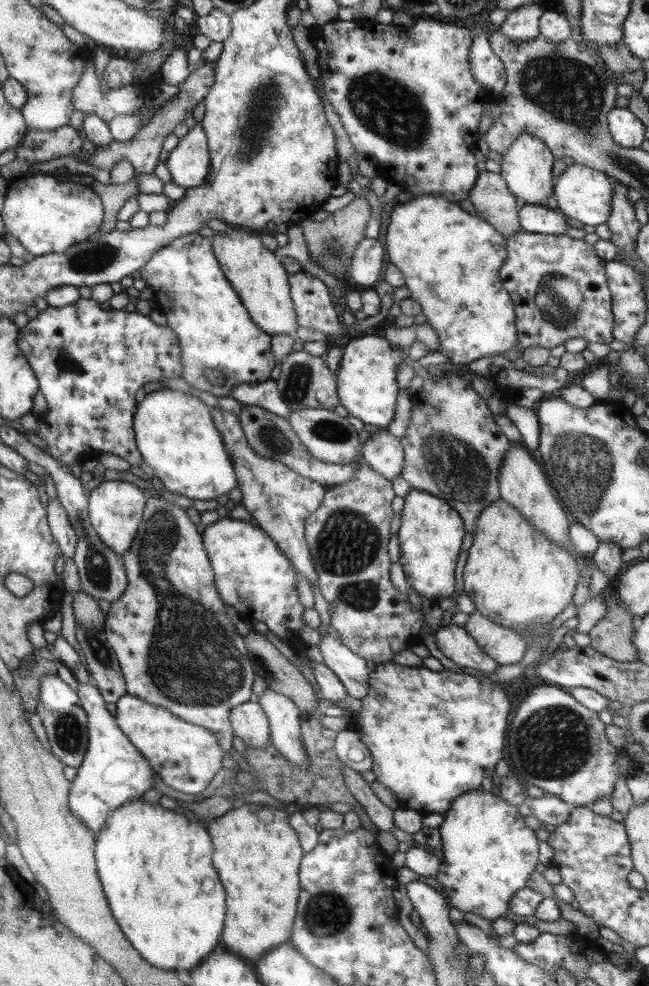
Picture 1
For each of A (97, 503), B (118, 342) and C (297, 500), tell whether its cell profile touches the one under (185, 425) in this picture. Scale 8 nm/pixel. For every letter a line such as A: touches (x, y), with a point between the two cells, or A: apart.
A: apart
B: touches (134, 438)
C: touches (216, 428)

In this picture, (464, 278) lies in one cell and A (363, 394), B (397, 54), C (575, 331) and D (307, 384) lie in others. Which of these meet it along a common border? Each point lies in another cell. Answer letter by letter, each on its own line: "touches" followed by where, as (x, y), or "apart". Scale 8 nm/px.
A: apart
B: touches (437, 196)
C: touches (508, 295)
D: apart

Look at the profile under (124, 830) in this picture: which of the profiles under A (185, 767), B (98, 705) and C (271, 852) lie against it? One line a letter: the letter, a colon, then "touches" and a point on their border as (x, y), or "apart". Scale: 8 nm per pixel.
A: apart
B: touches (112, 809)
C: touches (219, 882)

